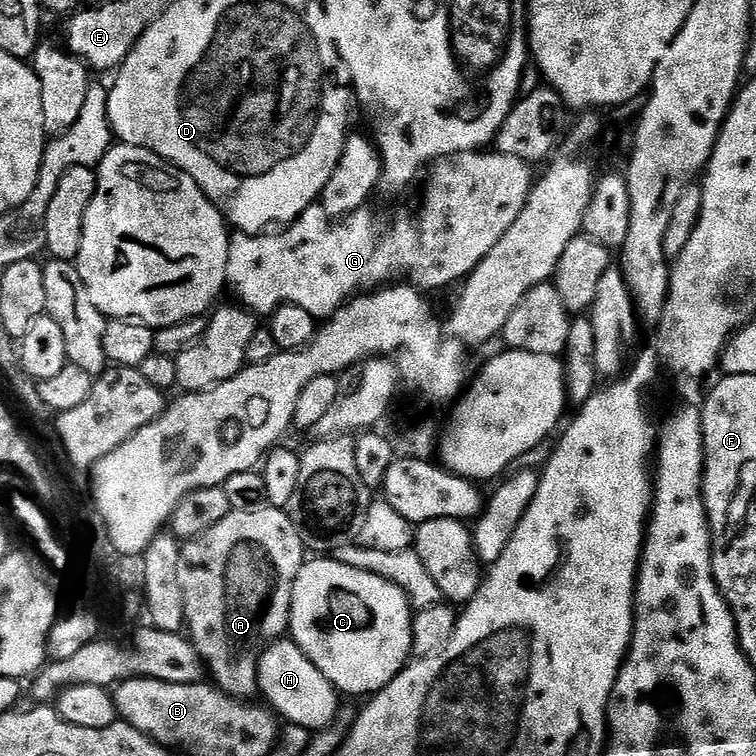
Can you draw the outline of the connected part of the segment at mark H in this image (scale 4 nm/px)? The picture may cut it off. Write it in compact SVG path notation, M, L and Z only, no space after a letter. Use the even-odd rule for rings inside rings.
M281 638L261 652L258 678L259 695L264 695L269 700L267 703L271 711L277 717L285 716L283 719L287 723L302 726L313 734L336 723L342 707L341 693L328 681L326 674L322 674L322 670L318 670L318 666L314 666L314 662L302 654L291 638Z

